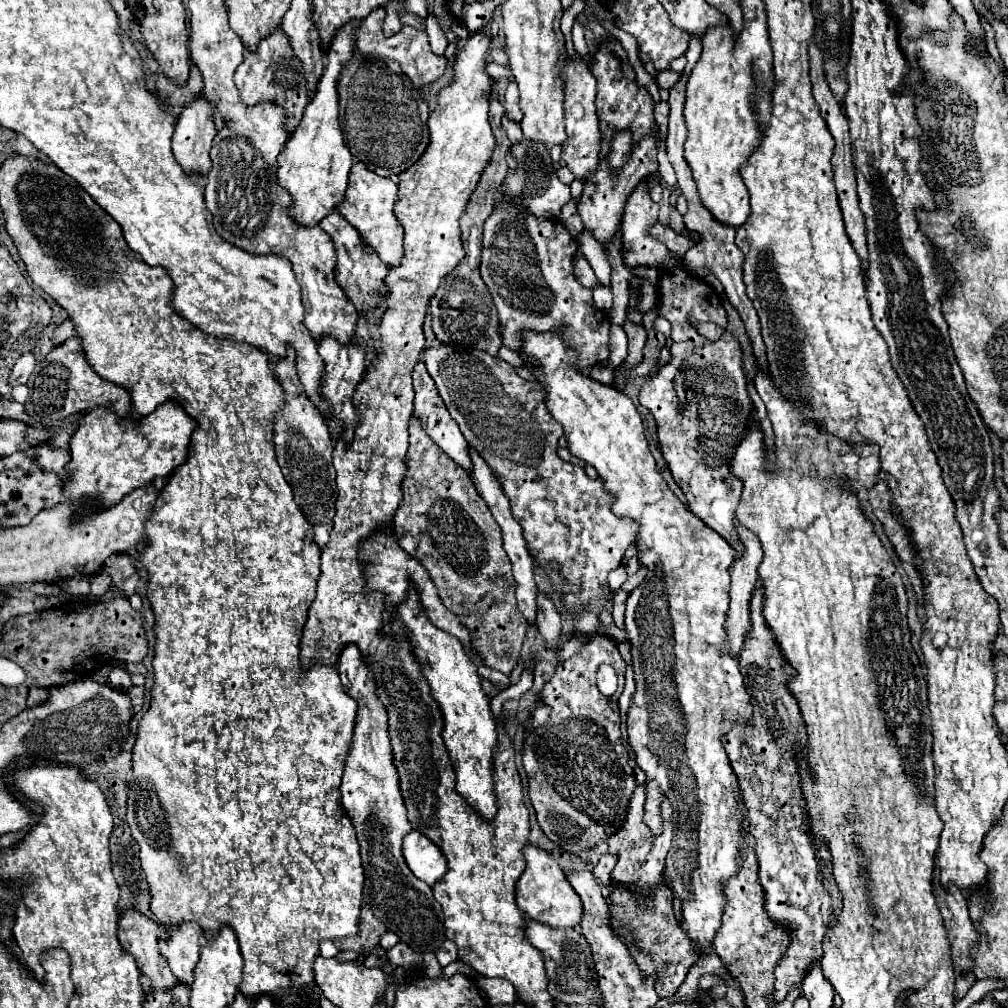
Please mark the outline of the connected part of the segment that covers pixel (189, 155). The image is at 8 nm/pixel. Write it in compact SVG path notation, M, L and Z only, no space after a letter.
M204 98L192 100L180 114L176 130L172 136L172 152L176 162L184 168L186 174L196 174L206 180L212 170L210 148L216 136L212 122L214 110L204 102Z

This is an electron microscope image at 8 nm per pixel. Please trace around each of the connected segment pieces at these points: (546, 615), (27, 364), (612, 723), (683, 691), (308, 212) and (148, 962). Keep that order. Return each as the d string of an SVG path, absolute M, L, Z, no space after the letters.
M538 594L536 598L536 606L538 606L538 614L536 614L536 624L540 634L544 636L548 646L554 646L560 636L562 636L562 626L560 626L560 614L554 606L554 602L546 596L546 594Z
M22 354L22 356L18 358L18 362L14 364L14 368L10 370L8 384L10 384L12 388L18 386L18 384L26 384L26 380L30 378L30 374L32 374L32 370L34 370L34 364L36 364L36 360L34 360L32 354Z
M602 634L588 636L584 646L572 658L556 666L550 680L538 692L540 704L550 706L550 718L540 726L530 728L522 746L522 762L528 774L528 796L536 810L538 824L562 852L574 856L580 856L584 850L594 848L600 840L606 840L620 830L626 820L628 802L636 788L630 754L620 740L620 712L616 708L616 700L614 696L602 696L596 686L596 670L602 662L614 666L618 676L618 694L622 692L626 664L616 642Z
M524 332L524 344L522 344L522 356L524 358L534 358L540 362L540 368L534 368L532 364L526 362L526 366L532 368L536 380L542 384L544 392L546 392L546 406L550 410L550 414L562 424L564 428L564 436L568 438L568 450L584 460L586 464L594 466L598 476L604 480L604 490L608 494L614 496L614 504L612 504L612 512L614 516L618 518L632 518L634 522L640 524L638 528L638 536L636 536L636 546L638 546L638 560L640 564L648 570L646 572L646 582L642 582L636 590L630 592L628 600L626 600L626 612L624 612L624 628L628 632L628 640L632 644L630 648L630 654L632 654L632 666L634 666L634 680L636 680L636 692L632 696L632 704L628 708L628 722L626 722L626 730L628 730L628 744L630 748L634 750L634 758L636 758L636 764L644 770L646 774L646 812L644 812L644 824L650 828L650 836L658 836L662 834L662 816L660 816L660 804L662 804L662 798L668 798L672 808L674 808L674 814L672 814L672 822L674 822L674 836L672 836L672 848L668 850L668 856L666 856L666 868L664 868L664 876L666 876L666 886L672 890L674 898L678 898L682 902L682 918L680 918L680 928L686 932L686 936L694 942L694 952L698 954L708 954L712 944L714 944L714 936L718 932L718 928L722 926L722 914L724 914L724 908L726 908L726 896L724 896L724 890L722 890L722 884L726 880L730 880L738 868L740 868L740 858L742 858L742 850L744 850L744 840L742 840L742 834L744 834L744 824L742 824L742 818L738 816L738 802L740 802L740 786L738 786L738 778L730 766L730 760L728 760L728 754L724 750L724 744L722 744L722 738L728 734L728 730L736 724L736 722L750 722L752 720L752 704L750 704L750 696L746 694L746 688L744 688L744 678L738 670L738 660L732 658L728 654L728 646L726 646L726 638L724 638L724 614L728 610L728 586L730 586L730 574L728 574L728 568L730 564L736 560L736 550L732 550L732 546L718 534L714 532L712 528L708 528L704 522L700 522L690 510L686 510L688 506L682 504L674 492L666 486L664 478L660 476L660 472L656 470L656 462L650 454L650 448L648 448L648 442L646 442L646 436L644 436L644 426L642 426L642 420L636 412L636 406L632 404L632 400L622 394L620 390L616 390L614 386L602 386L598 384L596 380L588 378L588 376L582 376L578 372L578 368L574 366L574 360L576 360L576 352L574 350L568 350L568 346L564 346L562 338L560 338L560 332L548 332L548 334L532 334L532 332Z
M352 22L342 28L336 38L332 40L330 48L326 50L326 68L318 82L318 90L314 100L308 104L296 134L286 142L278 158L276 180L278 184L288 190L292 204L288 206L288 216L306 228L316 226L324 216L332 214L334 208L342 202L344 190L348 186L348 172L352 168L352 154L344 144L340 124L338 124L338 92L336 92L336 78L348 58L352 58L352 50L356 46L356 30L360 22Z
M126 908L118 916L118 940L122 948L136 958L140 972L154 980L154 988L164 990L174 986L176 976L168 970L168 962L164 962L164 956L158 950L158 940L166 938L166 926L134 908Z

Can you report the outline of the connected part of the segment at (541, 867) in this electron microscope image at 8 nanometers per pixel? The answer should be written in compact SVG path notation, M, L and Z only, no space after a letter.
M534 844L524 846L522 852L524 852L524 860L526 860L526 870L522 872L522 876L516 882L516 906L524 914L528 914L528 918L544 922L548 926L560 926L560 928L578 926L580 918L582 918L582 902L580 902L578 894L572 890L572 886L566 880L558 862Z

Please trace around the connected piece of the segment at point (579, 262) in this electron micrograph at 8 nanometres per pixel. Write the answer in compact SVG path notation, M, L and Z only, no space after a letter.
M578 250L578 254L576 254L574 274L576 274L578 282L580 282L584 288L588 288L588 290L594 290L594 288L600 284L600 282L598 282L598 278L596 278L596 274L592 272L592 268L590 268L588 260L580 254L580 250Z

